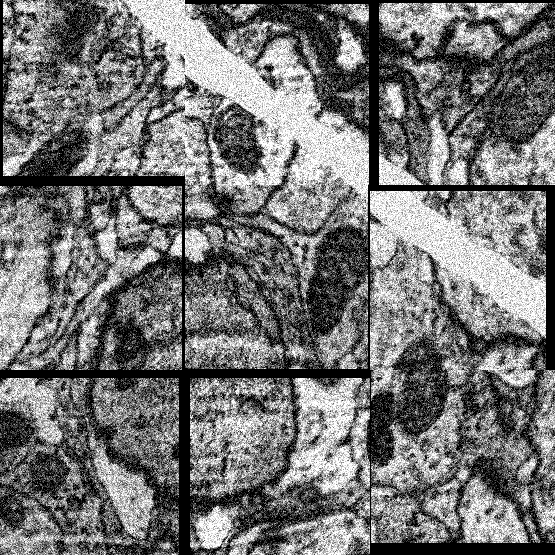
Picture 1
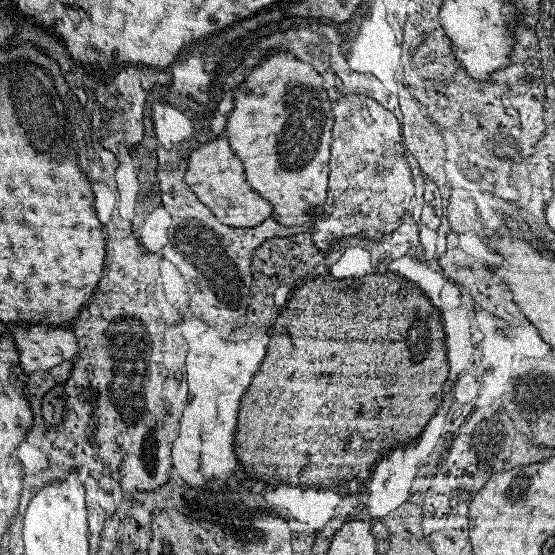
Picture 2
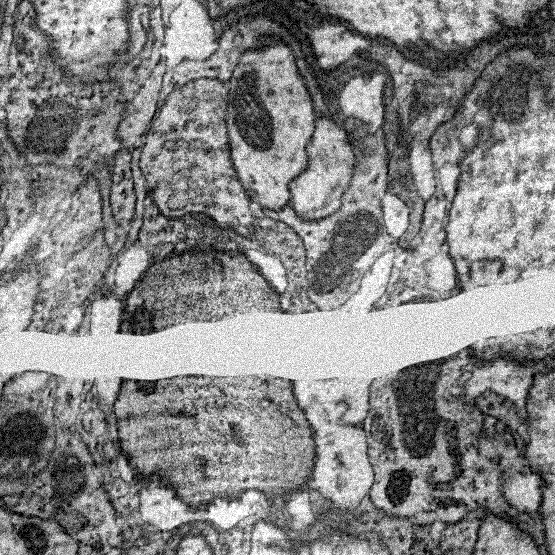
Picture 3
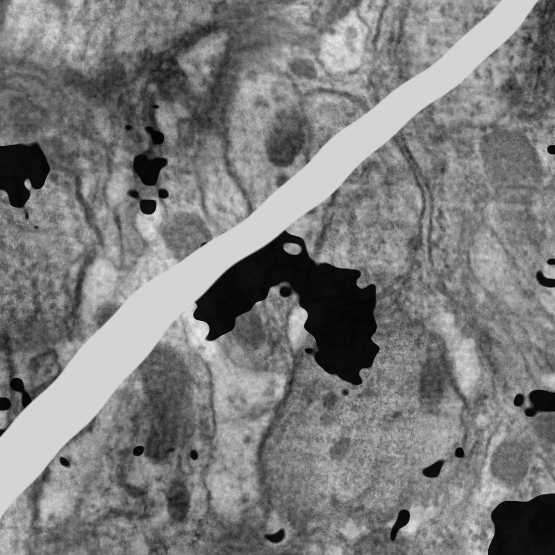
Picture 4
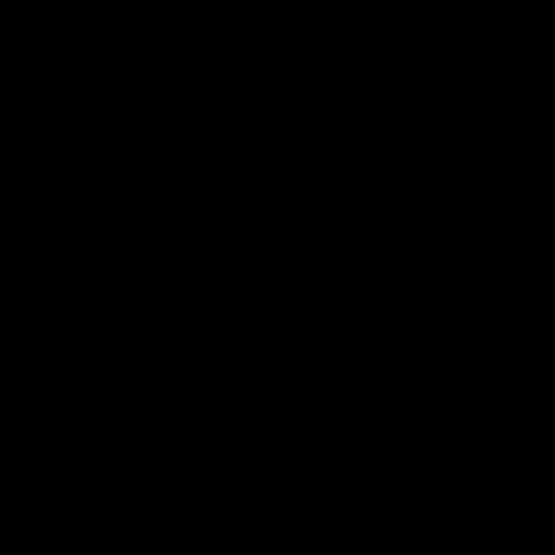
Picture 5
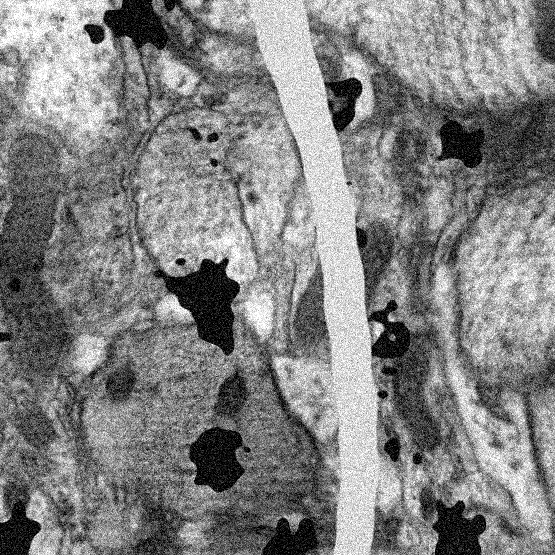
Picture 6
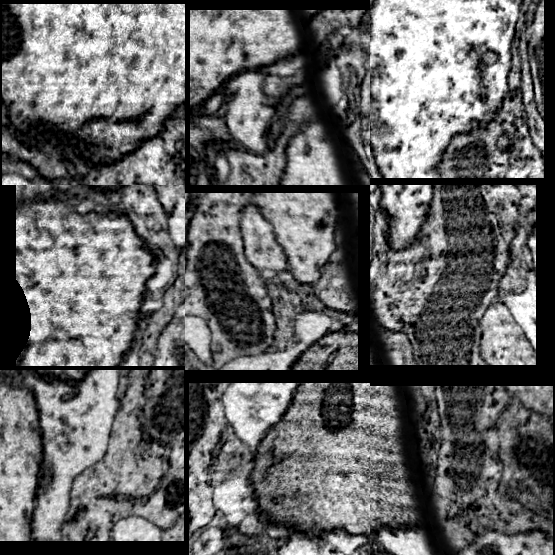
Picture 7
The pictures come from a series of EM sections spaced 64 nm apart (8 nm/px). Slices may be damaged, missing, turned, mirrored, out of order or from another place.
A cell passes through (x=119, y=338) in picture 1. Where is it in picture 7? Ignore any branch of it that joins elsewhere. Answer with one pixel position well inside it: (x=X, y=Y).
(x=377, y=438)

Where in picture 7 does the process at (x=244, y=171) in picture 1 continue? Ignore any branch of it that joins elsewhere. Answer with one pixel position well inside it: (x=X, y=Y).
(x=298, y=202)

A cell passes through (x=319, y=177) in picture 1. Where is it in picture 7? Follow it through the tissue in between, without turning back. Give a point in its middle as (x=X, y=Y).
(x=263, y=252)

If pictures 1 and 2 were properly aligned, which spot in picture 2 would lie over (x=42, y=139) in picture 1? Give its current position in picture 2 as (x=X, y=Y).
(x=494, y=149)

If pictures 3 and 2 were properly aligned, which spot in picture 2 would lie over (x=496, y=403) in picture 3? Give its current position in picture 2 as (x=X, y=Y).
(x=55, y=374)

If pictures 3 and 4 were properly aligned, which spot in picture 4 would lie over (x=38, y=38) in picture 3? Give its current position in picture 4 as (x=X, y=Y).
(x=524, y=70)

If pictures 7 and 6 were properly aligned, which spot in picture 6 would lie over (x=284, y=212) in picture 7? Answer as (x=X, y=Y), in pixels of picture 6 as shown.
(x=283, y=189)

